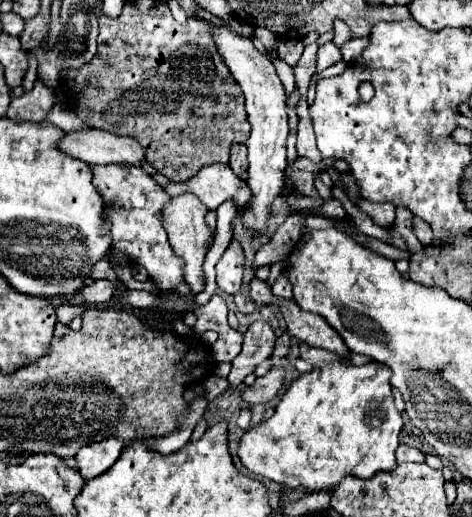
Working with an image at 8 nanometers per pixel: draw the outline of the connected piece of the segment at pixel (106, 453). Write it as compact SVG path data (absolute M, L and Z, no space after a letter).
M110 437L110 439L82 447L76 455L80 475L84 479L92 479L92 477L102 475L104 471L108 471L116 463L116 459L120 457L124 447L126 447L126 441L122 441L118 437Z

